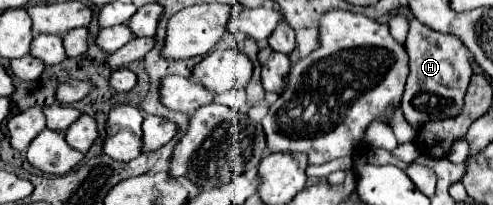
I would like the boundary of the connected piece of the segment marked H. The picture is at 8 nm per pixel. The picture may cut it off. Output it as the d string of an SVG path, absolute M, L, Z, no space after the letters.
M412 19L406 39L406 51L410 57L410 75L402 95L402 113L412 129L418 131L430 121L458 115L462 111L464 93L472 75L470 57L460 39L456 39L454 35L438 33Z

